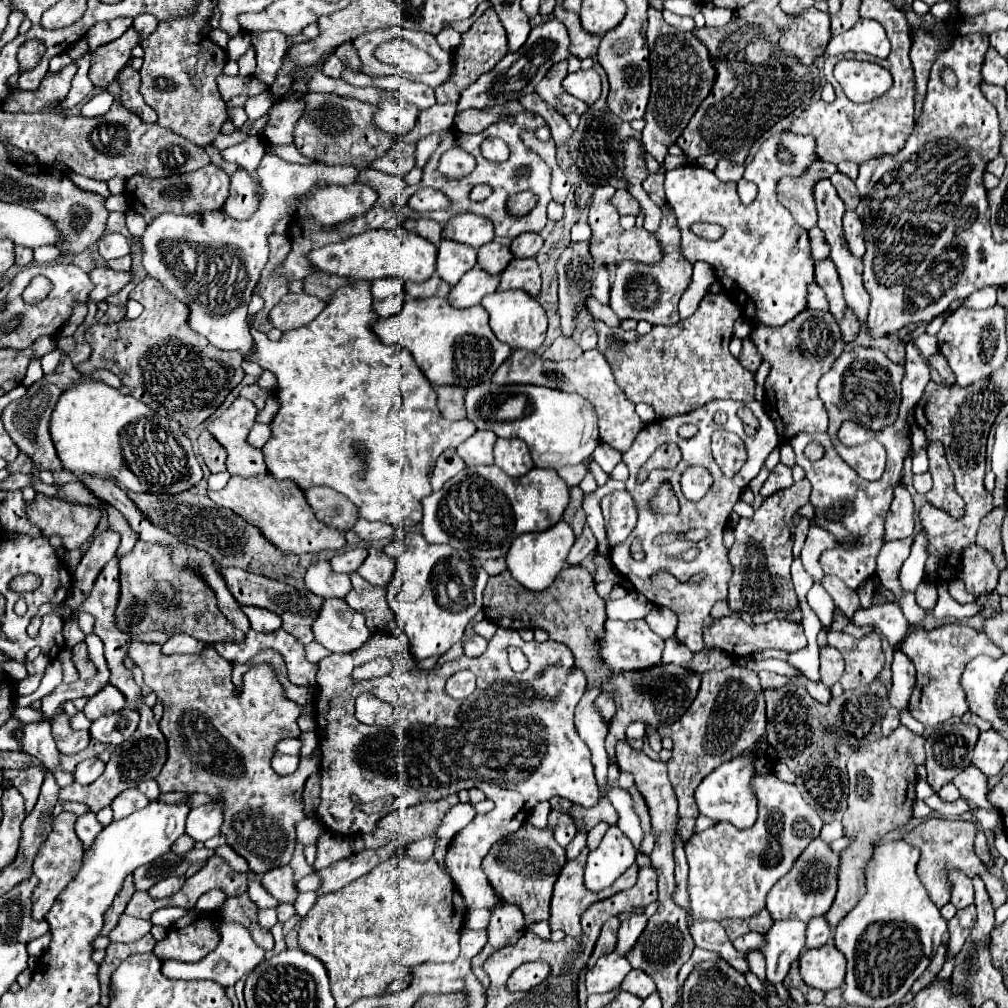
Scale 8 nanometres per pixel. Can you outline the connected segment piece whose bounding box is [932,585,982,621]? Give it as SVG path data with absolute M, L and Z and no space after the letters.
M948 585L938 587L938 603L936 603L936 607L932 609L932 615L934 615L936 619L940 619L940 621L946 621L946 619L964 619L964 617L968 617L968 615L976 615L976 613L982 611L982 607L976 603L976 605L972 605L972 613L970 613L970 611L968 611L970 605L960 605L958 601L954 601L954 599L950 597L950 593L948 593L946 587L948 587Z

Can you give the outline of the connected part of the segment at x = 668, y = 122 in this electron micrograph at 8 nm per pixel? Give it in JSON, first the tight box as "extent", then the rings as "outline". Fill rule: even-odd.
{"extent":[642,7,714,205],"outline":[[[650,7],[648,9],[648,31],[646,31],[648,47],[650,47],[650,71],[652,71],[652,95],[646,109],[646,127],[642,131],[642,145],[646,153],[650,153],[658,165],[660,171],[648,175],[644,181],[644,191],[648,197],[658,205],[666,205],[666,197],[662,193],[662,181],[664,181],[664,157],[668,155],[668,147],[676,143],[684,127],[688,125],[690,117],[698,109],[698,105],[706,99],[706,95],[712,89],[714,83],[714,67],[708,57],[708,49],[686,31],[678,31],[662,19],[662,11]]]}

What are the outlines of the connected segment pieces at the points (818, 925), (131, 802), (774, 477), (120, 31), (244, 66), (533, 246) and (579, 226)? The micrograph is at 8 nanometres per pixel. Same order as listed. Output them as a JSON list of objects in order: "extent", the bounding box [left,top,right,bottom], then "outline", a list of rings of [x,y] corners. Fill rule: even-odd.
[{"extent":[806,917,832,947],"outline":[[[812,917],[806,929],[806,947],[820,947],[832,939],[832,929],[826,925],[824,917]]]},{"extent":[112,789,150,819],"outline":[[[126,789],[122,791],[114,801],[112,801],[112,811],[114,811],[114,819],[124,819],[130,813],[146,807],[150,801],[148,797],[138,791],[138,789]]]},{"extent":[760,463,794,497],"outline":[[[778,463],[774,467],[774,471],[770,473],[770,477],[764,481],[764,485],[760,489],[760,495],[762,497],[768,497],[770,493],[776,493],[776,491],[780,491],[784,487],[790,487],[792,483],[794,483],[792,469],[788,465],[784,465],[784,463]]]},{"extent":[86,17,132,51],"outline":[[[122,17],[122,19],[114,19],[114,21],[102,21],[102,23],[94,25],[94,27],[90,29],[90,33],[86,33],[90,51],[94,51],[96,47],[106,45],[106,43],[118,39],[118,37],[124,35],[130,27],[132,27],[132,19],[130,19],[130,17]]]},{"extent":[236,47,256,75],"outline":[[[250,47],[244,55],[240,55],[236,63],[238,63],[240,75],[253,75],[256,68],[256,51],[254,51],[254,47]]]},{"extent":[510,233,542,259],"outline":[[[522,233],[518,239],[512,241],[510,249],[516,259],[524,257],[534,257],[542,247],[542,237],[538,233]]]},{"extent":[572,223,590,241],"outline":[[[576,223],[572,227],[572,241],[588,241],[590,239],[590,225],[588,223]]]}]

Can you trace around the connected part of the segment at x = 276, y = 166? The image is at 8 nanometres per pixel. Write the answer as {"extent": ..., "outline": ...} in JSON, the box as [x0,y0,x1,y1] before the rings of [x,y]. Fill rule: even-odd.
{"extent":[138,155,362,355],"outline":[[[264,155],[264,159],[258,165],[258,175],[260,181],[264,185],[266,191],[266,199],[260,203],[258,211],[246,219],[246,221],[236,221],[226,217],[222,211],[214,211],[214,213],[200,213],[200,215],[174,215],[174,213],[162,213],[158,215],[144,231],[142,237],[138,237],[138,243],[142,245],[142,265],[146,269],[146,273],[150,277],[154,277],[156,281],[162,283],[162,287],[174,295],[180,303],[184,303],[190,313],[188,313],[188,325],[204,335],[208,341],[212,341],[214,347],[218,349],[226,349],[226,351],[242,351],[244,355],[250,351],[252,347],[252,335],[250,335],[250,327],[246,321],[248,315],[248,305],[252,299],[252,289],[260,277],[260,271],[264,269],[266,261],[268,261],[268,243],[266,237],[272,233],[272,225],[276,219],[286,215],[286,199],[292,195],[302,195],[306,193],[312,185],[320,183],[320,181],[328,181],[328,183],[338,183],[338,185],[346,185],[346,183],[354,183],[356,177],[360,175],[362,169],[354,167],[354,165],[324,165],[324,163],[310,163],[310,165],[292,165],[282,161],[276,155]],[[182,243],[188,243],[194,251],[196,251],[196,267],[190,265],[190,261],[186,263],[182,257]]]}

